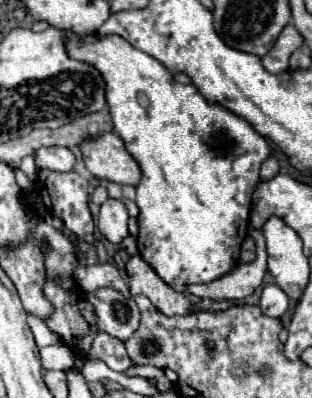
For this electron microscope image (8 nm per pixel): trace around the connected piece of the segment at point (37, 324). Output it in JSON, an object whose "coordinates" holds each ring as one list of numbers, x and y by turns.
{"coordinates":[[31,313,31,323,29,323,29,327,31,327,31,331,33,331,33,335,35,335,35,341,37,341,37,345,39,347,45,347,45,345,57,345,57,343,61,343,47,327,45,327,45,323,39,319,39,317,35,317,33,313]]}

